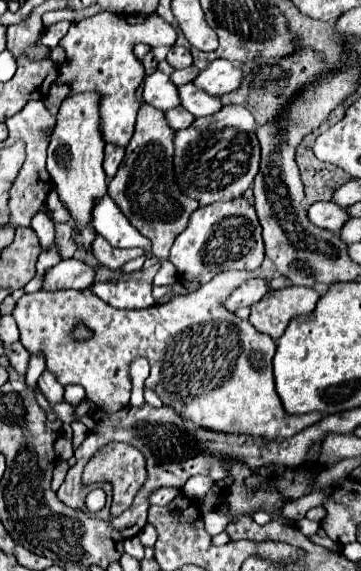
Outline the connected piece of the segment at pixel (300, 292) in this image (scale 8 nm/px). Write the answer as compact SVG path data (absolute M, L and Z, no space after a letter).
M287 286L267 292L251 306L249 322L263 334L277 340L295 316L307 316L315 310L321 294L313 288Z

